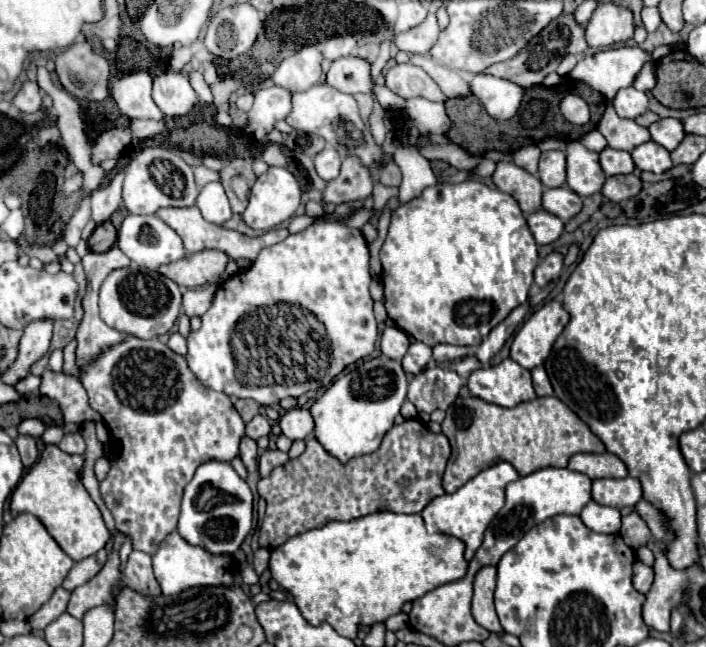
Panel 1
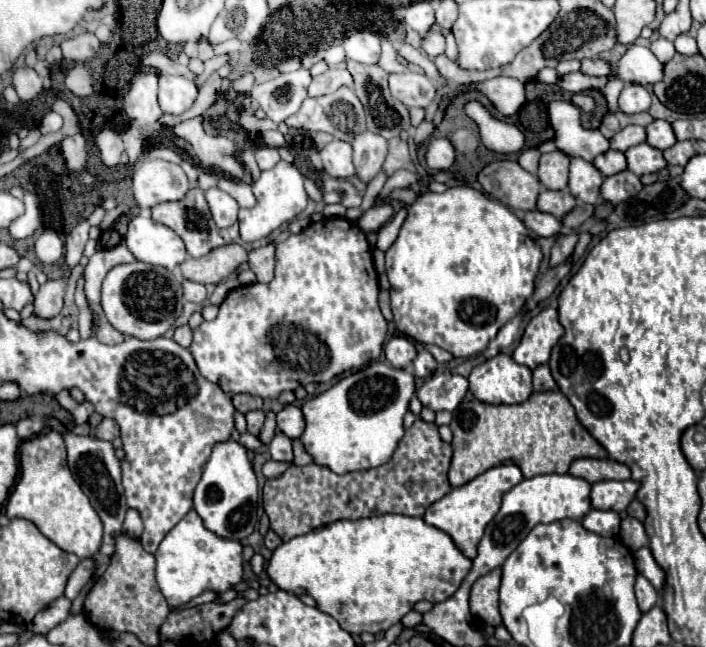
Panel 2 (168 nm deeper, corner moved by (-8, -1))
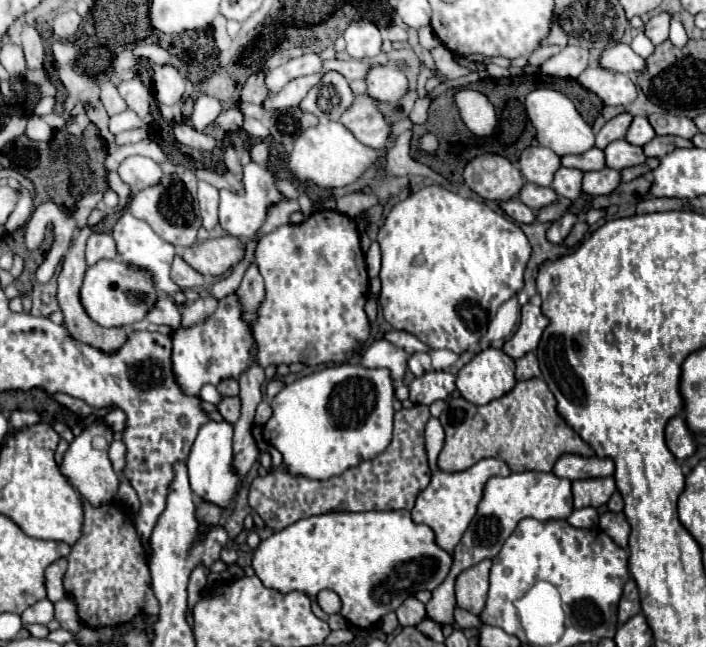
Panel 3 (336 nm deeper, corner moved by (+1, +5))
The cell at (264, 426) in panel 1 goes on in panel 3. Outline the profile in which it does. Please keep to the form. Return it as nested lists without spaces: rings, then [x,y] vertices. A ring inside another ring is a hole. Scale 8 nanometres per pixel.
[[[223,397],[221,403],[217,405],[217,409],[223,415],[223,419],[227,419],[229,423],[235,423],[239,419],[241,401],[239,401],[239,397]]]

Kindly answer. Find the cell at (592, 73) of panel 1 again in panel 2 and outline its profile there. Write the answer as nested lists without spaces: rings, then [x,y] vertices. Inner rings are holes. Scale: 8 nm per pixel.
[[[594,57],[594,59],[584,59],[580,71],[584,75],[590,75],[590,77],[604,77],[604,75],[612,75],[614,67],[608,61]]]

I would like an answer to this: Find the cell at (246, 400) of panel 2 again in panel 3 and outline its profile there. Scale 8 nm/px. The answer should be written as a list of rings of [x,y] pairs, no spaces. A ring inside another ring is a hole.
[[[223,379],[223,381],[217,385],[217,389],[219,389],[219,393],[221,393],[223,397],[235,397],[235,395],[239,393],[239,385],[237,385],[235,379]]]

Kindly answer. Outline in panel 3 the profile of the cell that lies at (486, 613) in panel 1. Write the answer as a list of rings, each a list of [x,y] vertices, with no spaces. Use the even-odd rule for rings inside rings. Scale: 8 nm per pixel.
[[[483,559],[481,563],[473,565],[471,569],[465,569],[457,577],[455,597],[457,597],[459,607],[475,615],[483,611],[487,589],[489,589],[489,569],[491,569],[491,559]]]

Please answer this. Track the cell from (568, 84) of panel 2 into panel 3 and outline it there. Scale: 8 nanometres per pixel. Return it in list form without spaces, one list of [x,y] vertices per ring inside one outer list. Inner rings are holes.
[[[617,43],[603,51],[599,65],[609,71],[619,71],[619,73],[639,73],[645,67],[645,59],[633,53],[629,45]]]

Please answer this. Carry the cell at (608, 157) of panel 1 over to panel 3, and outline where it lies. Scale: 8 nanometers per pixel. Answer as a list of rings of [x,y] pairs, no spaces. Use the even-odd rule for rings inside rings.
[[[593,147],[587,153],[581,155],[563,155],[561,157],[561,165],[563,167],[571,167],[571,169],[579,169],[579,171],[599,171],[605,167],[605,155],[601,149]]]

